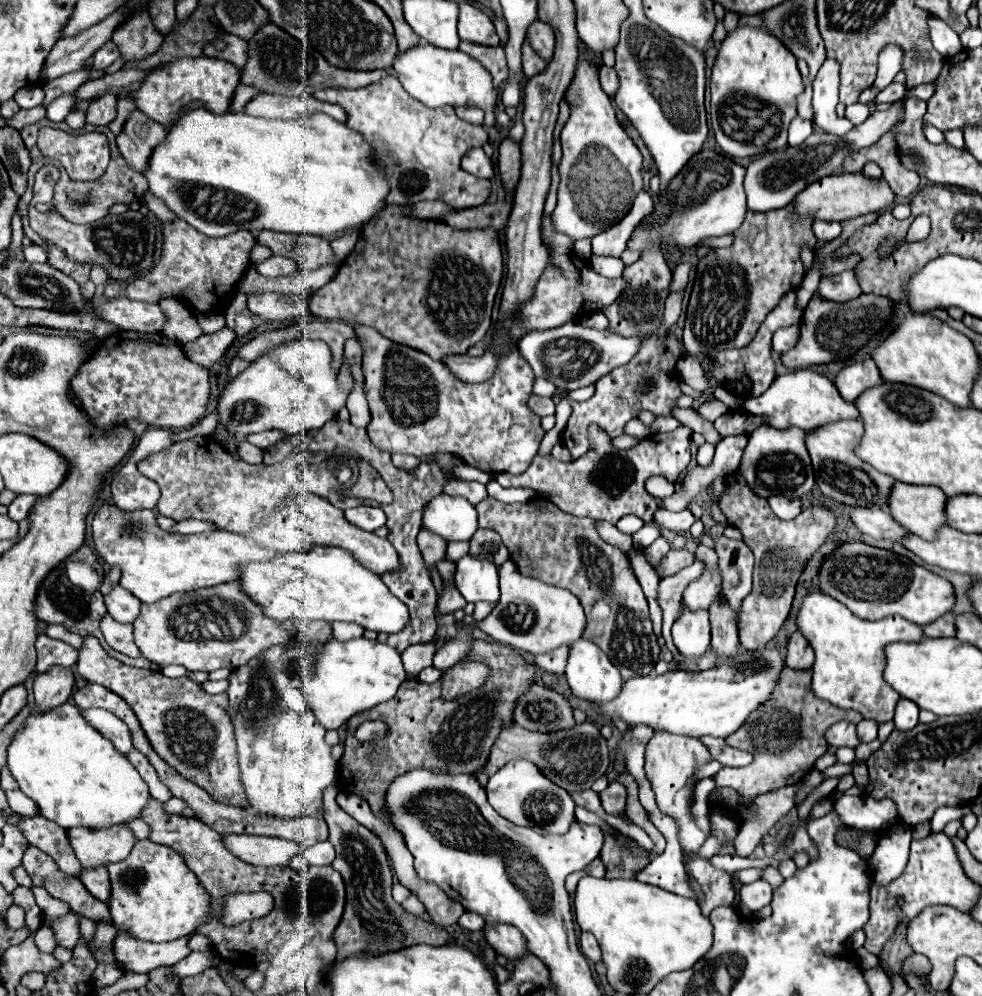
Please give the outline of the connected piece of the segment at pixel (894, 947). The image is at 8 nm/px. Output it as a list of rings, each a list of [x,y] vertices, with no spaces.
[[[904,923],[898,925],[894,937],[888,941],[888,945],[886,945],[886,947],[882,949],[882,953],[880,953],[880,963],[882,963],[882,967],[888,969],[888,971],[892,971],[892,973],[900,973],[902,961],[904,961],[908,955],[912,955],[912,949],[910,949],[908,943],[906,943],[904,927],[906,927]]]

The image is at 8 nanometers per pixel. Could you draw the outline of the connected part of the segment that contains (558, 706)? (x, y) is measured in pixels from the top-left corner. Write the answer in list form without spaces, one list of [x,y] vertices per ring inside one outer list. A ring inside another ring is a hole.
[[[532,683],[514,707],[514,723],[528,731],[558,731],[574,727],[568,699],[552,687]]]

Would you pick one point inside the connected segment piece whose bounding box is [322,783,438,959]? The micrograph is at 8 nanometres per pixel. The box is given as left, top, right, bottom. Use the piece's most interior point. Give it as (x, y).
(372, 921)

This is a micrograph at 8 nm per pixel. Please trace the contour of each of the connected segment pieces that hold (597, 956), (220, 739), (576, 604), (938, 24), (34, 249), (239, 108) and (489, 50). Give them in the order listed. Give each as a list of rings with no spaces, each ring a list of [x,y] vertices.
[[[582,933],[582,935],[580,935],[580,949],[582,949],[582,953],[584,953],[590,961],[594,961],[594,963],[602,961],[602,953],[600,953],[598,941],[596,941],[596,937],[592,937],[590,933]]]
[[[84,637],[84,647],[78,651],[78,663],[76,671],[90,683],[100,683],[120,695],[136,713],[148,741],[152,743],[154,751],[170,763],[182,777],[194,781],[202,789],[206,789],[216,801],[224,801],[230,805],[248,805],[248,799],[244,797],[244,787],[240,785],[240,765],[236,757],[236,735],[232,729],[232,719],[228,717],[228,695],[210,695],[206,693],[200,683],[188,679],[188,677],[178,677],[170,679],[162,675],[160,671],[150,671],[150,669],[138,669],[120,663],[118,659],[110,657],[102,645],[98,643],[96,637]]]
[[[506,561],[500,567],[500,593],[502,599],[496,609],[492,609],[492,613],[478,623],[478,627],[494,641],[512,649],[522,649],[526,653],[548,653],[582,637],[586,627],[584,609],[578,597],[568,589],[548,585],[540,579],[524,577],[518,573],[512,561]]]
[[[930,17],[930,37],[932,37],[932,45],[938,53],[942,53],[946,59],[956,55],[962,49],[962,43],[958,39],[958,35],[938,17]]]
[[[34,243],[24,247],[24,261],[28,261],[28,263],[46,263],[46,257],[48,257],[46,251]]]
[[[239,84],[234,92],[230,109],[233,112],[244,112],[249,101],[251,101],[258,93],[259,89],[250,85]]]
[[[460,41],[458,49],[474,57],[476,61],[480,61],[484,69],[490,69],[494,87],[500,87],[506,81],[508,67],[506,67],[506,55],[502,47],[482,47],[482,45],[472,45],[468,41]]]

